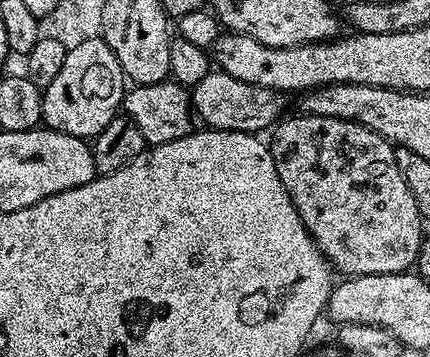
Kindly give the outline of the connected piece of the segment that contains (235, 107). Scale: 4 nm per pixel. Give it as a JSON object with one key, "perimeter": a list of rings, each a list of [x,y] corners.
{"perimeter":[[[218,69],[211,70],[191,91],[191,106],[198,118],[200,115],[208,128],[217,131],[263,133],[266,127],[274,128],[284,114],[283,99],[278,91],[237,81],[237,77],[229,77],[229,73]]]}

